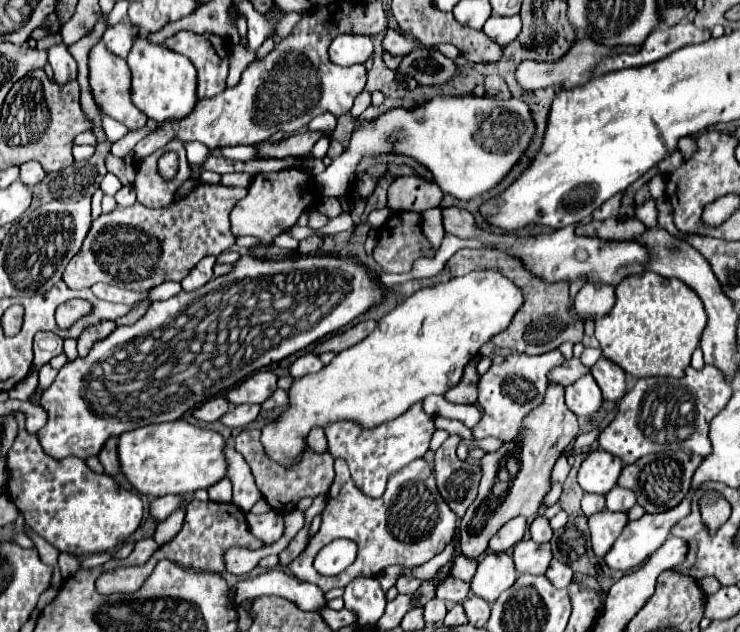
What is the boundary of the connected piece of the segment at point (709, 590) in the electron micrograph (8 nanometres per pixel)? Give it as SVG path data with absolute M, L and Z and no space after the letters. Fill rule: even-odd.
M714 577L698 579L697 583L707 596L716 593L721 588L721 584Z

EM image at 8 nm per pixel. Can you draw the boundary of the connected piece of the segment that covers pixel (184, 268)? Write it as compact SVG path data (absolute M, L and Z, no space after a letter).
M200 182L184 198L158 210L138 202L130 208L116 208L110 214L102 214L92 222L80 252L68 262L64 282L72 290L106 282L136 292L152 290L168 280L182 282L200 258L208 254L218 256L234 246L236 238L230 232L228 216L246 192L246 188Z

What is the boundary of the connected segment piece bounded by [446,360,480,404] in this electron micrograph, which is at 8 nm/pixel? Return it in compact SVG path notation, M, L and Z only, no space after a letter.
M472 360L468 366L466 366L466 372L462 376L462 380L446 392L446 398L450 398L452 402L456 404L476 404L476 398L478 398L478 372L476 372L476 360Z

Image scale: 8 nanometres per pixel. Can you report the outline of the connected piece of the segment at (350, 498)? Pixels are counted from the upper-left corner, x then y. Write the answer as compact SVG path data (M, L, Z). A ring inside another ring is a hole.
M345 460L334 462L335 478L326 508L322 510L322 524L318 534L312 538L310 546L292 560L286 570L294 574L298 580L316 584L322 592L332 588L344 588L352 578L364 574L376 578L386 566L390 564L404 564L404 566L422 566L440 554L446 544L452 540L456 528L456 514L440 496L434 474L424 460L414 460L408 464L408 472L396 472L388 478L388 486L382 498L368 498L360 494L356 484L352 482L349 468ZM334 538L348 538L356 542L358 556L344 572L336 576L322 576L314 570L312 562L314 556Z

